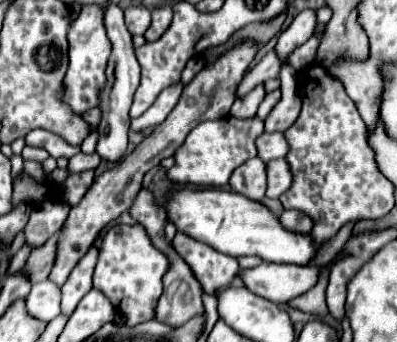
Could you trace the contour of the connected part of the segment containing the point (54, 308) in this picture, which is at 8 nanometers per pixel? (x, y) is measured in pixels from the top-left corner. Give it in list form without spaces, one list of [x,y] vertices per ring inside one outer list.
[[[51,279],[35,283],[27,297],[29,315],[51,321],[61,313],[61,287]]]

